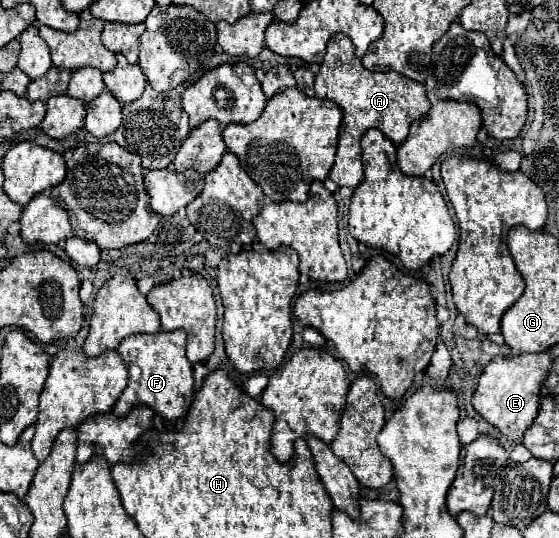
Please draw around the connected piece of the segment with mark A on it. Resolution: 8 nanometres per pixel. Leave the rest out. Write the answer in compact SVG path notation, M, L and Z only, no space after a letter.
M340 32L328 40L326 56L324 62L320 64L320 72L316 74L314 88L318 98L336 102L344 114L340 138L338 138L336 162L328 174L328 178L334 180L338 186L356 188L362 182L364 172L362 172L362 156L360 156L360 138L368 128L378 128L394 144L400 144L408 136L410 124L430 110L424 84L414 82L394 70L390 72L366 70L360 58L356 56L352 40Z

